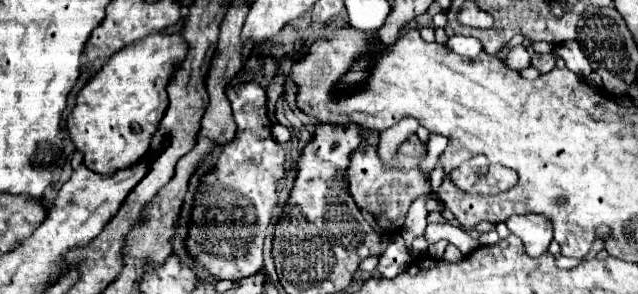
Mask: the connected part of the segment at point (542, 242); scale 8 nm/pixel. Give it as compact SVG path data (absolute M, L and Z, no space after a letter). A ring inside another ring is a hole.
M526 214L526 216L512 216L506 222L508 230L518 236L524 246L526 252L530 256L540 256L548 250L548 244L554 238L554 230L552 230L552 222L546 216L540 214Z

